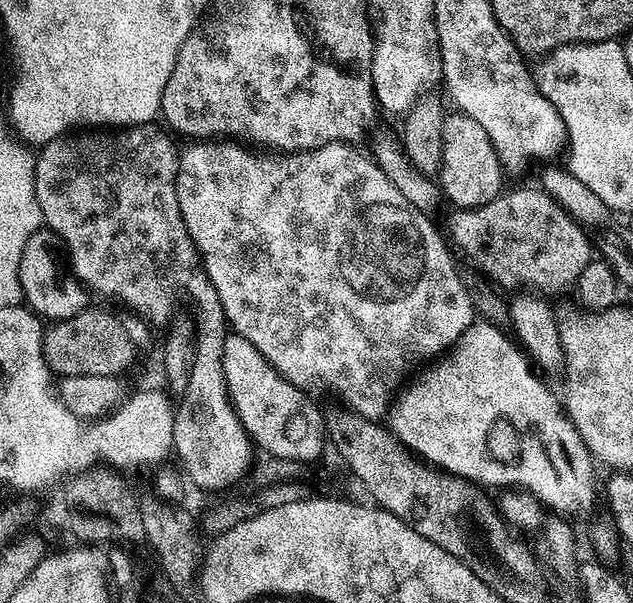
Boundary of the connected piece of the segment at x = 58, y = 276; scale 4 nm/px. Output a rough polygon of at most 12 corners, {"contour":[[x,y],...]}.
{"contour":[[51,230],[22,248],[23,301],[61,322],[89,309],[89,291],[55,250]]}

